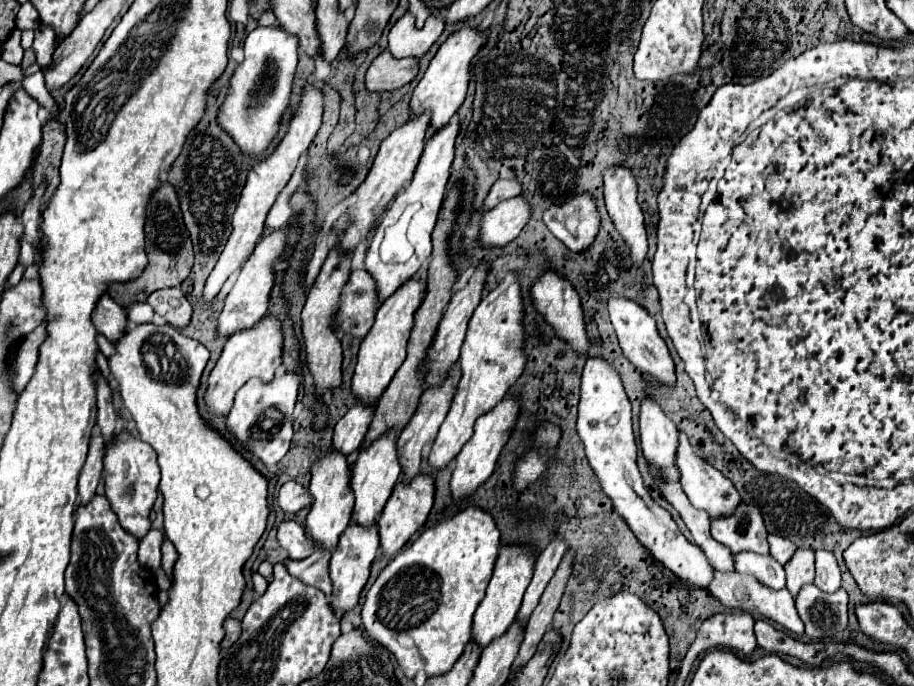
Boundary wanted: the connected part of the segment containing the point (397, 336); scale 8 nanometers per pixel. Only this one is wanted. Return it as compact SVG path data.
M409 279L389 299L385 299L383 305L377 309L375 323L373 323L371 331L367 333L367 337L361 341L359 355L357 355L357 367L355 367L355 375L353 375L351 391L359 403L373 407L377 403L377 399L381 397L381 393L391 383L391 379L397 373L397 369L401 367L401 363L405 361L407 339L409 339L409 331L413 327L413 313L417 311L417 307L423 301L425 287L427 287L425 281Z

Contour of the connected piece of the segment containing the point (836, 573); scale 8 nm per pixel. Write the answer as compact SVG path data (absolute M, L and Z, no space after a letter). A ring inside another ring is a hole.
M815 551L815 585L825 593L835 593L841 587L841 571L833 553L829 551Z

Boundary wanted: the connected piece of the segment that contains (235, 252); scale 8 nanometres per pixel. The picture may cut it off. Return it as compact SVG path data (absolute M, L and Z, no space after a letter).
M309 87L305 89L305 95L303 95L303 101L299 105L299 109L295 111L293 115L293 121L289 125L289 131L287 135L281 139L281 143L277 145L277 149L271 153L271 157L267 157L265 161L259 161L253 165L253 169L249 171L247 175L247 183L241 191L241 197L239 197L239 203L237 203L237 209L233 213L233 231L231 231L231 237L217 261L217 265L213 267L211 275L207 277L205 281L205 289L203 289L203 301L205 303L211 303L217 293L221 291L221 287L225 285L225 281L231 277L231 275L237 275L245 263L245 259L253 253L261 233L263 233L263 227L265 227L265 217L269 213L269 209L273 207L277 195L281 193L281 189L287 185L289 177L293 175L295 167L297 167L297 161L299 157L307 151L307 147L311 145L311 141L315 139L319 127L321 127L321 115L323 115L323 95Z

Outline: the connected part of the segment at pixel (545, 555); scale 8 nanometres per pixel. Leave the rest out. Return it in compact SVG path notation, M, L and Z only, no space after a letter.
M555 539L549 543L549 547L537 557L537 563L535 563L535 573L533 573L533 579L523 595L523 603L521 603L521 609L517 613L517 621L521 623L521 627L527 627L527 621L529 621L529 615L533 613L533 609L537 607L539 603L539 597L543 595L543 589L547 587L547 583L551 581L553 573L557 571L563 555L565 555L565 541L563 539Z

